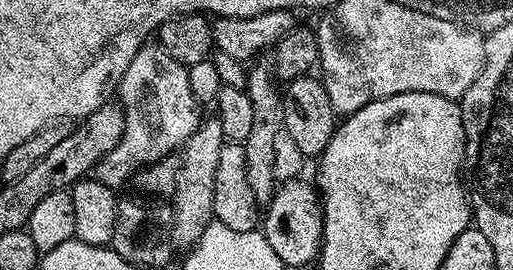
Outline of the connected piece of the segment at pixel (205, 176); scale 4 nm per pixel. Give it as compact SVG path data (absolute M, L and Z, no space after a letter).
M205 118L200 128L188 138L178 159L178 181L172 213L172 242L177 248L195 247L202 233L206 233L206 229L214 222L214 177L218 173L218 153L222 153L226 140L219 118L211 118Z

